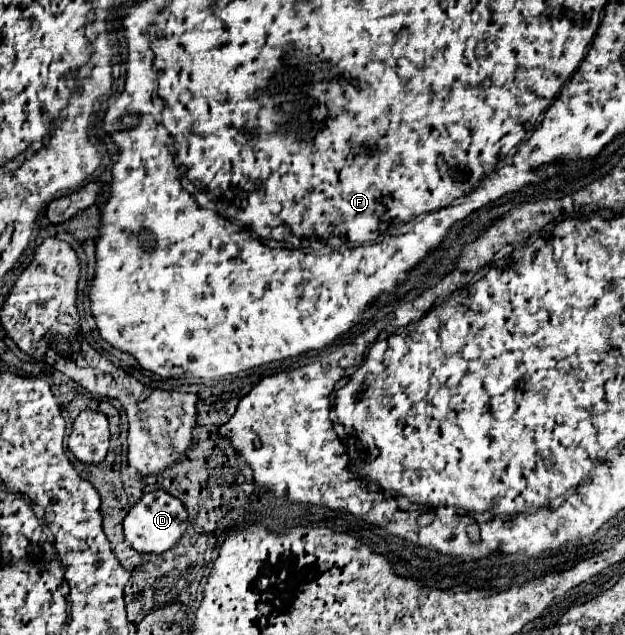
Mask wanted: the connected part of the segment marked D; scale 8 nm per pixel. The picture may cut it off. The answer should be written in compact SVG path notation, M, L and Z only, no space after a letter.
M164 490L150 492L142 496L124 518L124 540L132 546L132 550L142 554L164 554L168 552L186 532L188 528L188 512L184 504L170 496Z

